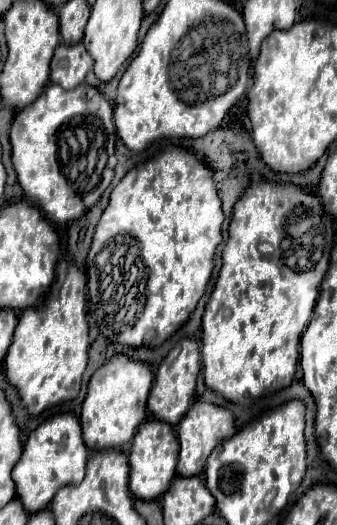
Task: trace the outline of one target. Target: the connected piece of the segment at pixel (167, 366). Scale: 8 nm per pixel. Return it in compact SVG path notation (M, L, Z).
M184 339L168 353L168 357L162 361L156 373L156 381L152 385L150 397L148 397L148 409L150 415L158 421L164 421L168 425L178 425L180 419L186 415L196 389L196 379L200 373L200 345L192 339Z

